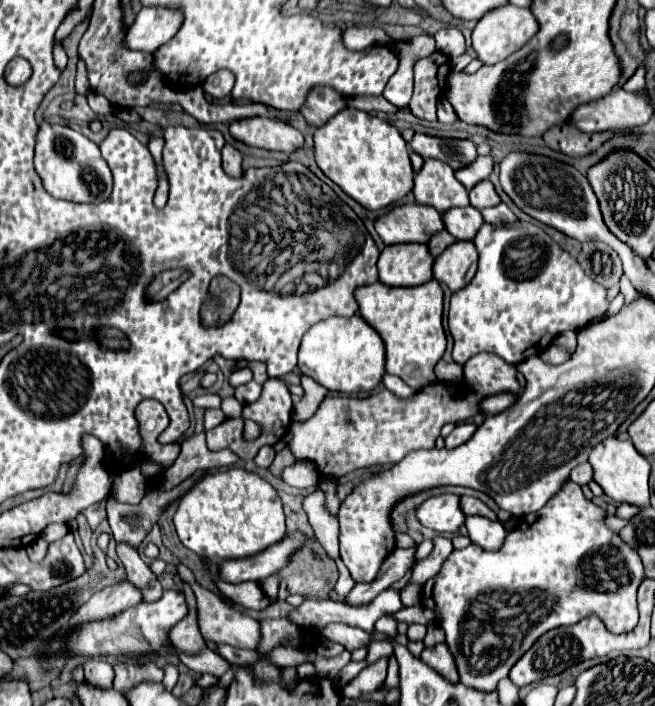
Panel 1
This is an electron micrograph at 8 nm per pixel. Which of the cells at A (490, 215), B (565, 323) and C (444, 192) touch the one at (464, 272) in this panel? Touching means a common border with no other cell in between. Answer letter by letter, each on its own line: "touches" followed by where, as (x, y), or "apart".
A: apart
B: touches (476, 270)
C: apart

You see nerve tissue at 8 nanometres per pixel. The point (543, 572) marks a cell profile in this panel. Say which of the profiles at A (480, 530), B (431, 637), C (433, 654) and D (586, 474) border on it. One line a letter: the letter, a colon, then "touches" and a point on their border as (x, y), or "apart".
A: touches (491, 550)
B: touches (442, 629)
C: touches (453, 660)
D: touches (575, 482)

